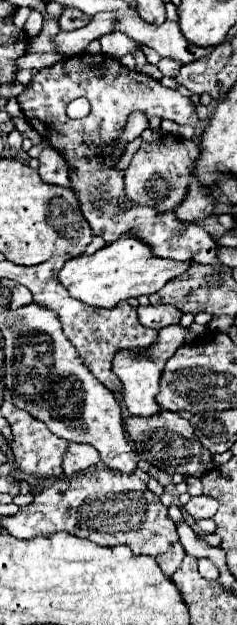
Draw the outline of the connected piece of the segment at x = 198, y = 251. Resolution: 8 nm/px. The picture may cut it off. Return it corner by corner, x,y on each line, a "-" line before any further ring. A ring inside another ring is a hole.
101,53
67,57
53,67
41,69
17,97
17,103
31,127
41,137
45,137
67,161
71,189
79,199
81,211
89,221
93,233
103,237
105,243
115,241
123,233
131,233
147,241
147,245
151,245
151,249
159,257
195,261
203,265
221,265
221,261
217,259
217,245
207,231
203,231
197,223
181,223
175,213
157,215
151,207
131,205
123,191
123,173
115,171
111,165
103,165
99,159
101,147
119,137
127,123
127,117
133,111
143,111
149,117
153,117
151,113
159,113
161,119
171,119
177,125
195,127
199,119
189,97
179,95
175,89
163,87
157,79
145,73
129,71
117,59
105,57
-
77,97
89,99
91,113
83,119
69,119
65,113
67,103

